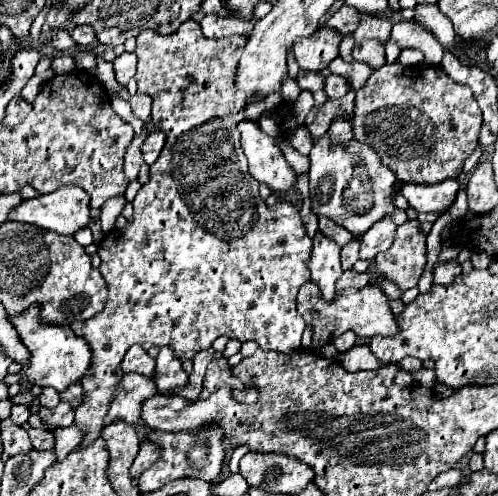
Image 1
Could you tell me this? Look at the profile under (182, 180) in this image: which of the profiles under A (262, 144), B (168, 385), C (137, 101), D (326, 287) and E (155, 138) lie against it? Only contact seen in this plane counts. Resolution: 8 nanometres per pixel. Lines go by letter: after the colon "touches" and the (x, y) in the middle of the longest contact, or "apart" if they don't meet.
A: touches (244, 152)
B: touches (173, 352)
C: touches (151, 103)
D: touches (308, 260)
E: touches (162, 146)

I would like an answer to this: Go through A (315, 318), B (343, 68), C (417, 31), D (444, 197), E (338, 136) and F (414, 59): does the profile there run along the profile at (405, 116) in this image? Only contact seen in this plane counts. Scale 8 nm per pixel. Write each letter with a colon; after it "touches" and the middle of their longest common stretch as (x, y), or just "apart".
A: apart
B: touches (364, 82)
C: touches (431, 65)
D: touches (429, 183)
E: touches (352, 130)
F: touches (409, 65)

